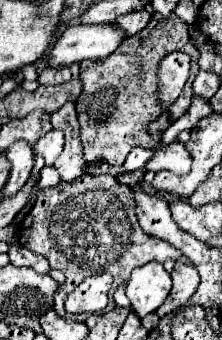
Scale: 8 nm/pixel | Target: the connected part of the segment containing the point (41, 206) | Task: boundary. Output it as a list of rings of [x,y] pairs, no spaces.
[[[108,173],[82,175],[76,181],[62,181],[56,187],[48,187],[38,193],[36,205],[20,225],[20,243],[32,253],[44,255],[52,269],[64,273],[66,283],[60,285],[54,295],[54,309],[60,316],[85,323],[92,315],[88,312],[70,314],[64,308],[66,295],[72,293],[76,285],[88,275],[100,275],[100,271],[108,271],[114,279],[109,296],[113,298],[118,285],[126,283],[134,267],[146,265],[150,261],[164,263],[168,257],[176,261],[182,255],[168,241],[146,235],[138,225],[134,209],[136,205],[130,187],[118,183],[116,177]]]

